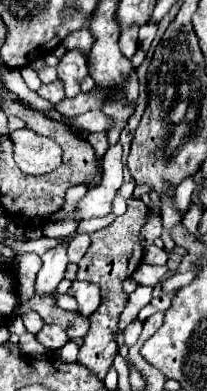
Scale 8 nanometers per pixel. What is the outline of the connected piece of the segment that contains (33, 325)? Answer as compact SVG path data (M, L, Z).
M30 312L30 314L22 316L22 320L24 320L26 330L28 330L28 332L32 332L32 334L38 334L38 332L40 332L40 326L44 326L42 318L40 318L36 312Z

